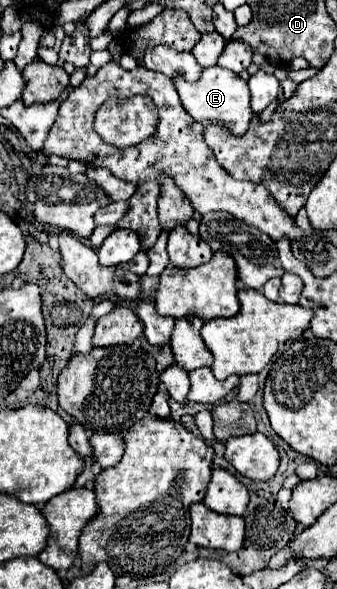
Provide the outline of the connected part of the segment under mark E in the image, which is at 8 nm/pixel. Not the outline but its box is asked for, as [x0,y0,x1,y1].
[173,66,253,136]

